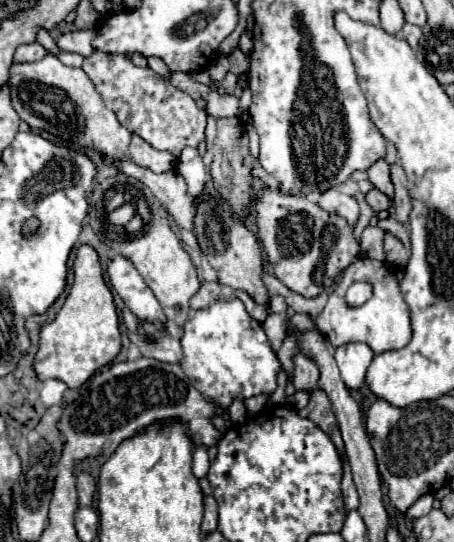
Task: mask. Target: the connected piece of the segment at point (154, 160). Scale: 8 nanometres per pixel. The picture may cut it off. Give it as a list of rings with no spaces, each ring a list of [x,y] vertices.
[[[134,135],[132,141],[130,141],[130,159],[140,165],[140,167],[146,167],[154,173],[166,173],[166,171],[172,171],[174,165],[176,165],[176,159],[168,153],[168,151],[158,151],[154,149],[152,145],[148,145],[142,137]]]

